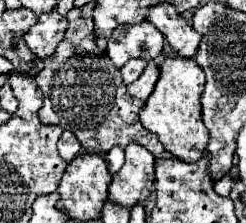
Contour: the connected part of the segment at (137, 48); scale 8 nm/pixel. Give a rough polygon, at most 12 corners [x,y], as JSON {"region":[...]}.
{"region":[[154,24],[118,26],[106,52],[118,68],[164,48]]}

